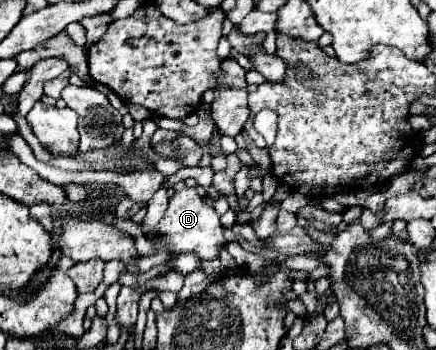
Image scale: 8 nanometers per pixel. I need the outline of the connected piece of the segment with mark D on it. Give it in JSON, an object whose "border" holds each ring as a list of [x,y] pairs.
{"border":[[[182,188],[174,192],[170,198],[168,210],[162,216],[162,220],[156,226],[160,242],[172,252],[172,254],[184,254],[184,252],[196,252],[200,260],[212,260],[218,258],[220,246],[224,244],[222,236],[222,224],[220,216],[216,214],[214,208],[206,206],[202,202],[202,196],[194,188]]]}

